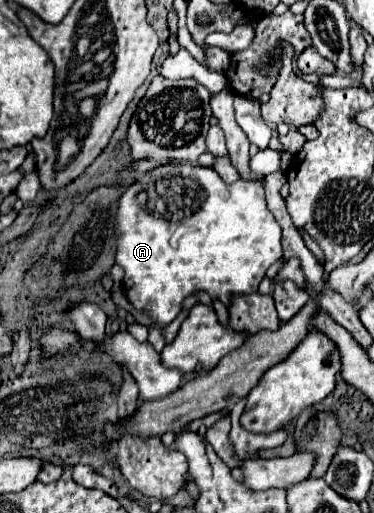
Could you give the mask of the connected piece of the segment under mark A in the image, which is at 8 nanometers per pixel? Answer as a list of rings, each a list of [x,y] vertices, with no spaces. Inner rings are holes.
[[[185,160],[155,166],[137,178],[119,198],[113,232],[117,248],[115,262],[125,270],[125,294],[137,312],[147,314],[153,320],[147,340],[158,353],[165,346],[163,330],[179,316],[185,296],[205,290],[209,296],[217,296],[227,304],[233,294],[255,292],[267,268],[281,258],[281,226],[267,208],[261,182],[237,180],[227,186],[213,168],[193,166]],[[179,224],[187,226],[189,232],[183,234],[179,246],[173,248],[169,246],[169,238]]]

